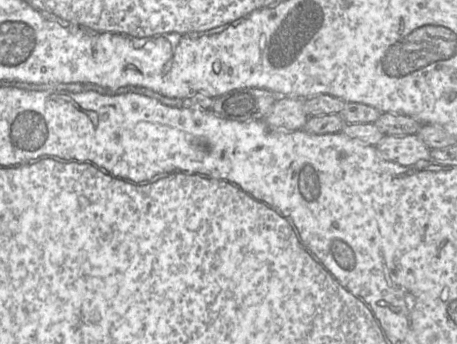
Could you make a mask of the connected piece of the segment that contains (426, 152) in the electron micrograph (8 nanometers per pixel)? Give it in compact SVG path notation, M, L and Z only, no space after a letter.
M415 134L384 136L374 146L380 155L400 165L416 165L433 161L430 150Z

